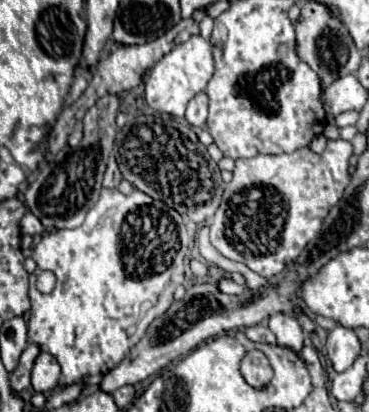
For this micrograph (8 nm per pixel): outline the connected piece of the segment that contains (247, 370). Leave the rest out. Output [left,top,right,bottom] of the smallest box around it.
[241,349,273,387]

